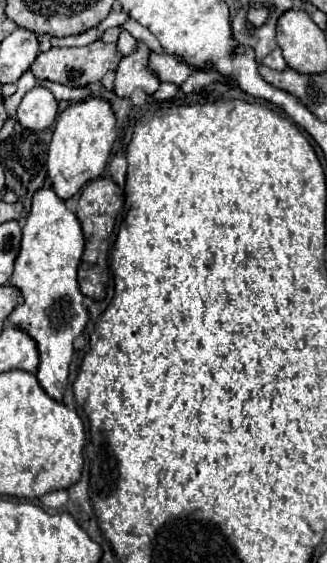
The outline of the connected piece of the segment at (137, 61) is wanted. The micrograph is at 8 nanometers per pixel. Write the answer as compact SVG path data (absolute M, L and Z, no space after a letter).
M140 43L132 55L124 57L118 63L114 81L114 91L118 97L130 97L130 93L136 87L144 89L148 95L152 95L158 89L160 81L148 69L148 53L150 53L148 47Z

